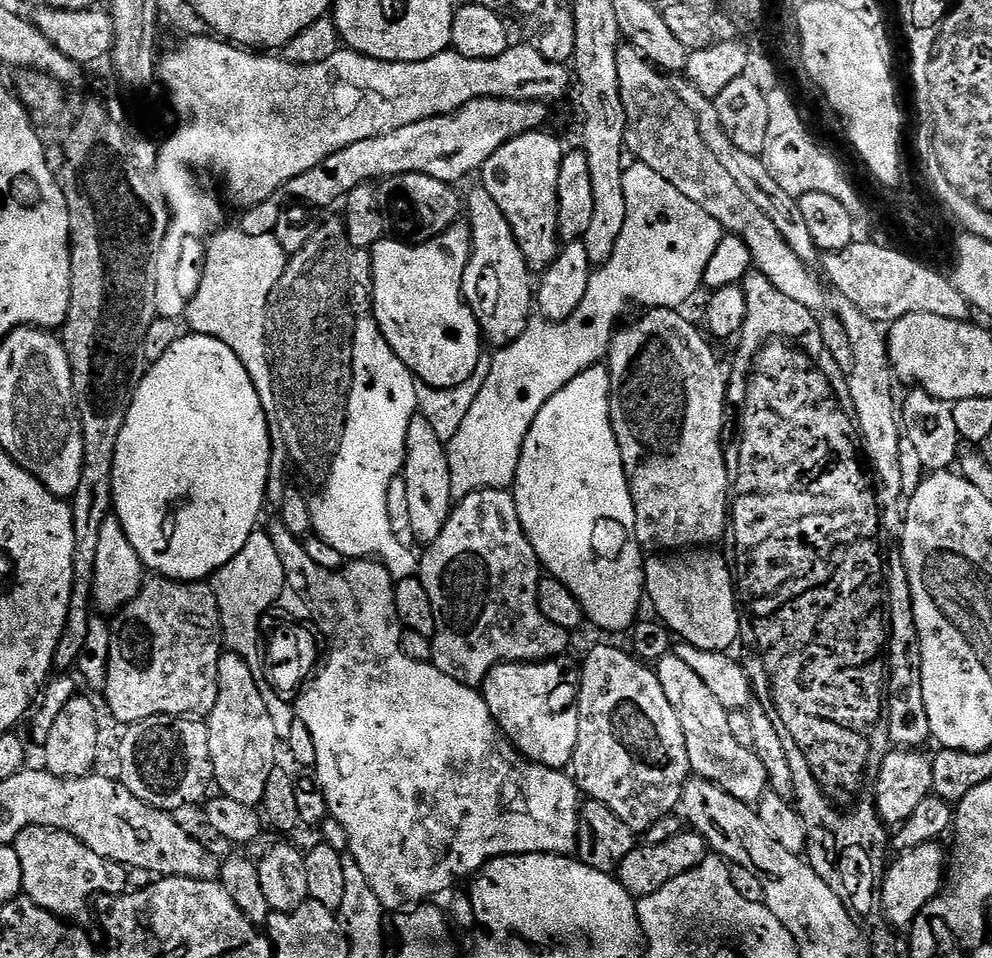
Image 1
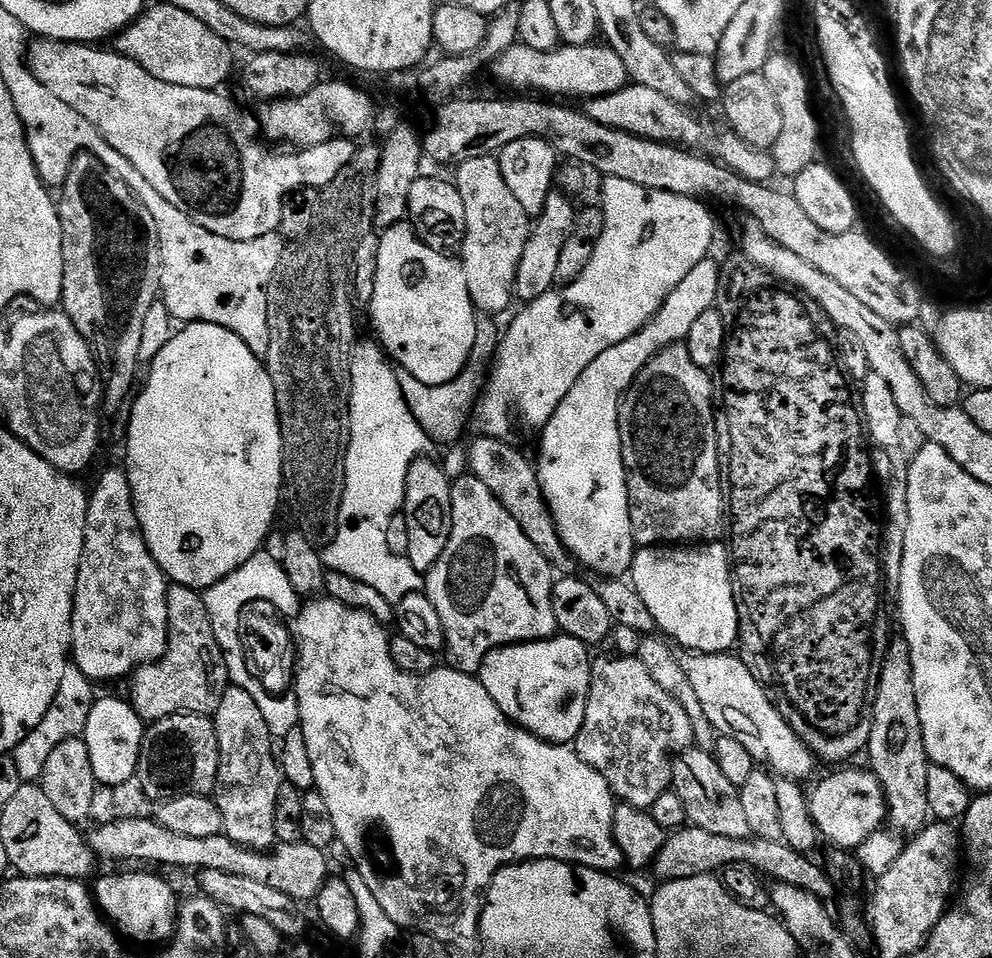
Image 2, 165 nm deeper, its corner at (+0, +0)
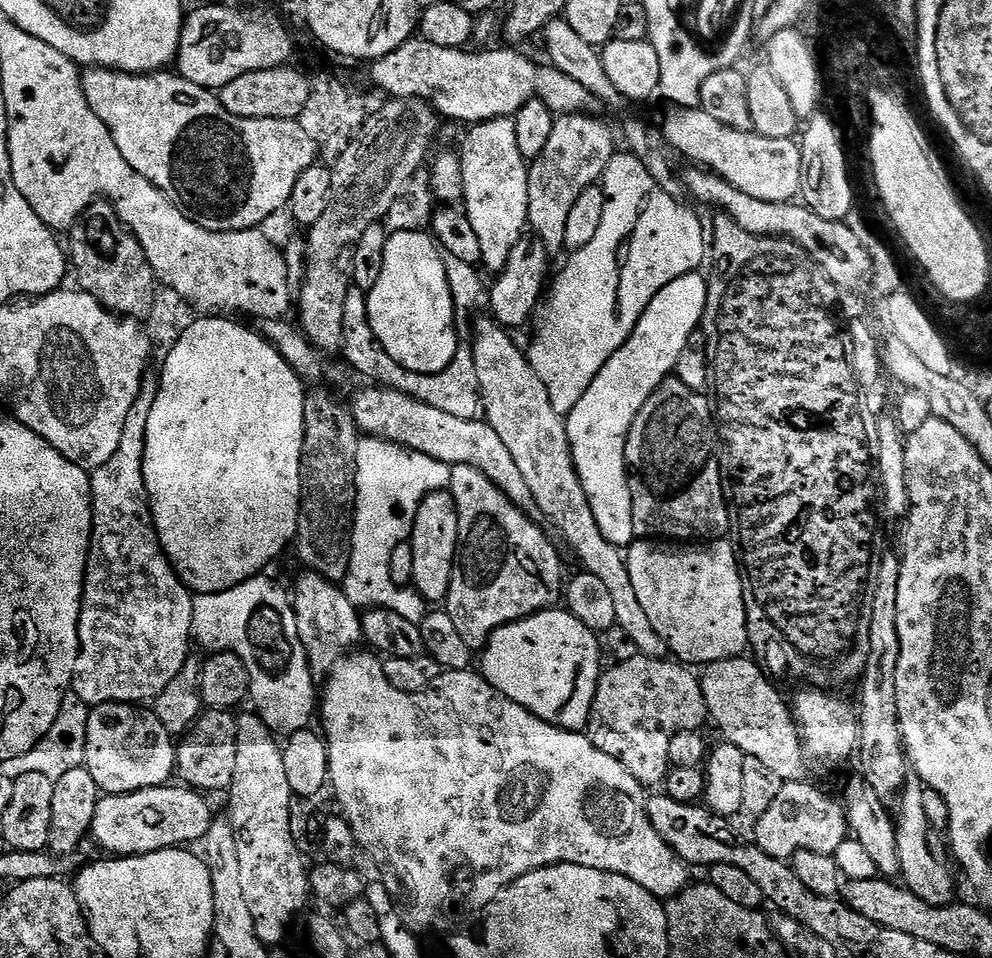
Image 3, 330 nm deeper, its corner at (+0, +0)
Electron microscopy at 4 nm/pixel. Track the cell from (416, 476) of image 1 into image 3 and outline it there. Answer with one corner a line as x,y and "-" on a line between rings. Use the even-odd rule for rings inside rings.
448,490
433,492
431,496
424,499
423,504
418,506
410,537
414,562
412,584
425,601
447,601
457,542
458,514
452,501
452,493

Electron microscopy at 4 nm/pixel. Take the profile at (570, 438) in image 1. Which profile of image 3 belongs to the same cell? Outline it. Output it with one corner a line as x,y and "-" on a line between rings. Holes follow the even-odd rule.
699,271
687,272
682,278
674,278
674,282
670,282
665,288
658,290
658,294
654,294
650,306
646,306
628,341
609,358
602,370
598,370
586,394
578,398
578,406
574,406
574,410
566,417
568,450
572,453
572,465
576,468
580,484
589,500
597,505
605,504
604,509
596,512
597,522
605,529
617,528
618,531
626,533
631,529
632,499
628,489
628,467
624,465
626,438
638,410
642,410
650,394
654,394
654,390
658,390
658,386
662,386
665,380
675,373
678,354
689,348
693,343
692,335
695,332
697,335
701,327
708,297
708,280
700,275

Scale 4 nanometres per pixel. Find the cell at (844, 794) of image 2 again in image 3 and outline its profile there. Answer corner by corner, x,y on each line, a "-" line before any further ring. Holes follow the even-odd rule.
807,779
790,780
778,790
778,798
774,798
770,810
766,814
755,817
756,836
754,843
770,858
787,861
796,851
813,851
814,854
833,857
850,833
845,811

